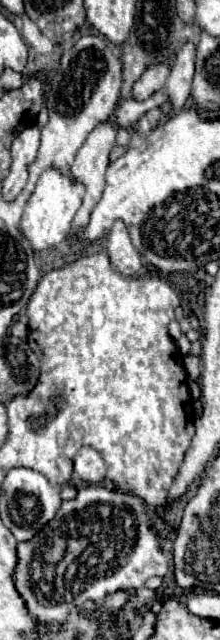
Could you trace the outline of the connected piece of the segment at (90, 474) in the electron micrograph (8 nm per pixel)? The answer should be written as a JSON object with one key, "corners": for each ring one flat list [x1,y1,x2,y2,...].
{"corners":[[81,447,75,455,75,473,87,483,101,483,105,479,107,467,101,453,93,447]]}

